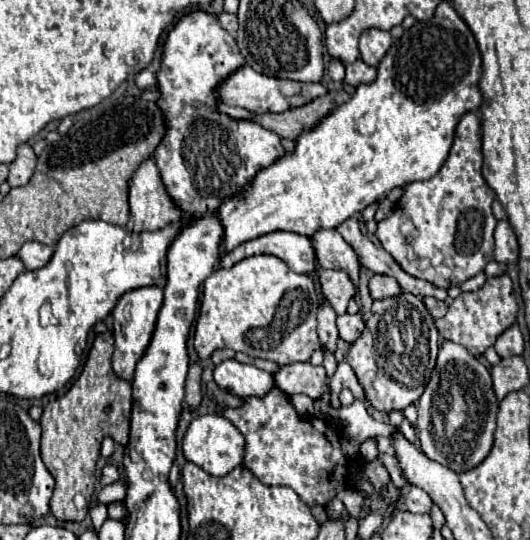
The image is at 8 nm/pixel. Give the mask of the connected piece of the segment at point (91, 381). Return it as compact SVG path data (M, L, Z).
M103 332L95 338L81 376L73 382L73 386L69 388L69 392L63 398L55 398L53 402L49 402L45 406L43 416L40 419L41 430L43 430L43 434L41 434L41 458L47 466L47 470L55 478L55 490L53 490L53 498L51 498L51 512L59 520L83 520L85 518L87 512L79 510L73 504L73 496L83 494L87 502L91 500L93 490L95 490L95 462L99 458L103 438L109 436L115 442L123 442L123 444L127 444L127 440L129 440L129 422L131 422L133 396L131 396L131 384L127 380L119 378L111 368L113 344L115 344L115 338L113 338L111 332Z

